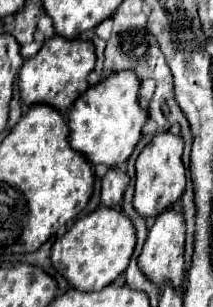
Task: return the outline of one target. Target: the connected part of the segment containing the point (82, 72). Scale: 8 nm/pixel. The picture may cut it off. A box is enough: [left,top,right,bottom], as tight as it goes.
[19,35,95,115]

